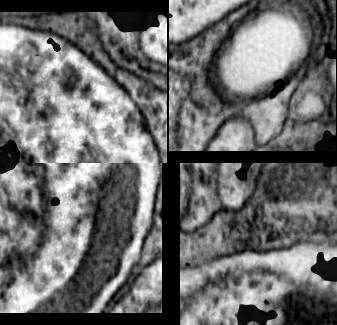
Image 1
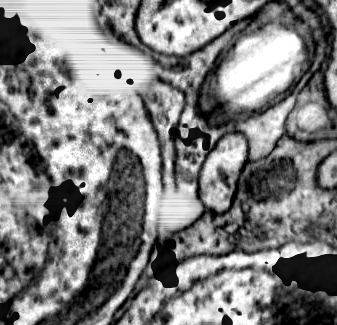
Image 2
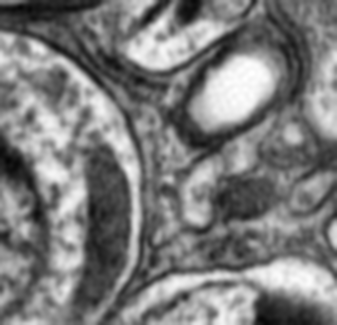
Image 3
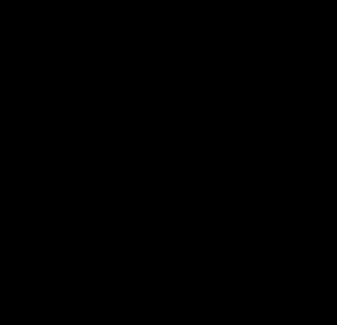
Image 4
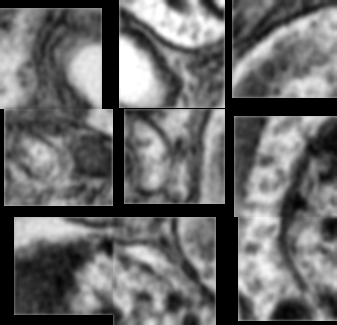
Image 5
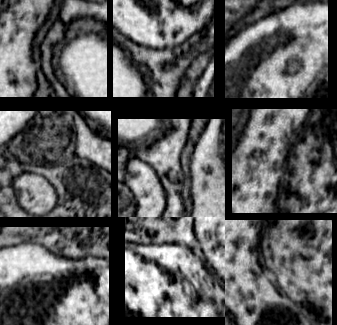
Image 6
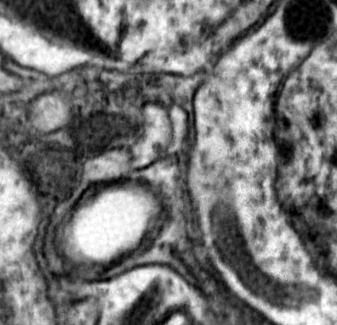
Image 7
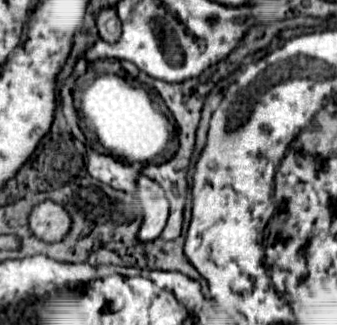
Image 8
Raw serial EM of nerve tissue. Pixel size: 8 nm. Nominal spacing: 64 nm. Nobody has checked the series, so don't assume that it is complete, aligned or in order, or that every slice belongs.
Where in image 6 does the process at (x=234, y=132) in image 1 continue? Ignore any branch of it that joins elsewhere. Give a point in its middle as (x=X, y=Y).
(x=150, y=201)

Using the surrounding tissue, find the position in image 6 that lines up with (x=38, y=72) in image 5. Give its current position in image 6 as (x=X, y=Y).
(x=29, y=69)

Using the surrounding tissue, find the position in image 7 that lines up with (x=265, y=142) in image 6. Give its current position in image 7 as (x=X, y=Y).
(x=256, y=192)

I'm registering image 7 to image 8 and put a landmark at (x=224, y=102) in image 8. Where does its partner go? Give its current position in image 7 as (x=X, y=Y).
(x=214, y=251)

